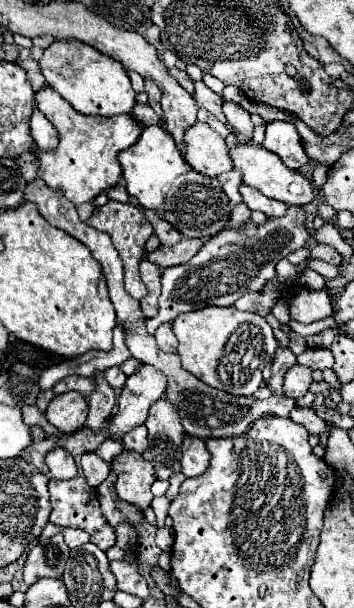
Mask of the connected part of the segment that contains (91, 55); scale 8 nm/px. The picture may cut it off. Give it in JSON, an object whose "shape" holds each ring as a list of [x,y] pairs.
{"shape":[[[55,40],[49,48],[45,48],[39,66],[47,84],[81,114],[115,116],[131,112],[135,106],[135,90],[131,88],[125,66],[83,42]]]}

